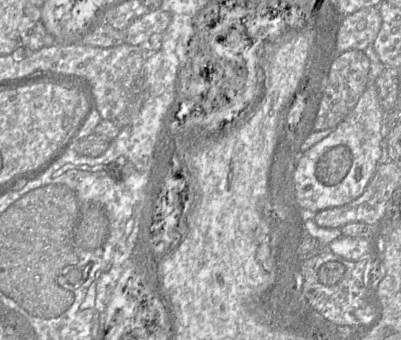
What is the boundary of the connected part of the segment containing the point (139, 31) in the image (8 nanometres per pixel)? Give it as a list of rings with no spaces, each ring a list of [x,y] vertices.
[[[152,9],[136,17],[125,28],[126,43],[138,45],[148,53],[158,51],[171,18],[171,12],[162,9]]]

